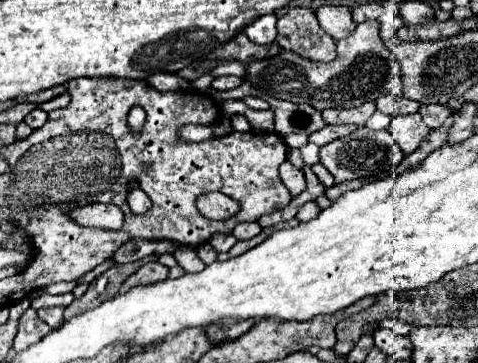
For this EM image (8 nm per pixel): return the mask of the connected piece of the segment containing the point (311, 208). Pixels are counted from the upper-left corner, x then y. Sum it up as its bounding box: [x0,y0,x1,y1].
[296,202,320,222]

